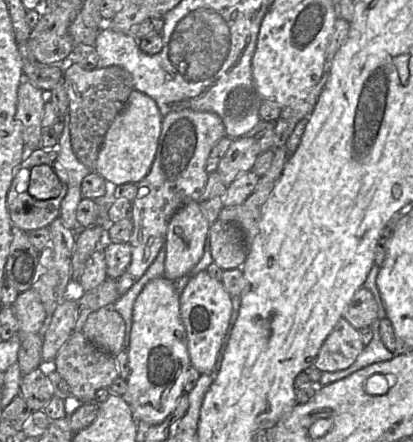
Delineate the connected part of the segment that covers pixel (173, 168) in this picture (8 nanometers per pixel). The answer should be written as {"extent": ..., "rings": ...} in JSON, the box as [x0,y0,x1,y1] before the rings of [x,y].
{"extent":[117,109,226,295],"rings":[[[184,109],[170,112],[163,118],[155,159],[146,177],[136,184],[137,195],[132,202],[131,263],[117,280],[121,295],[145,274],[165,246],[167,229],[173,215],[190,201],[202,196],[209,173],[206,162],[214,145],[226,136],[219,116],[210,112]]]}

